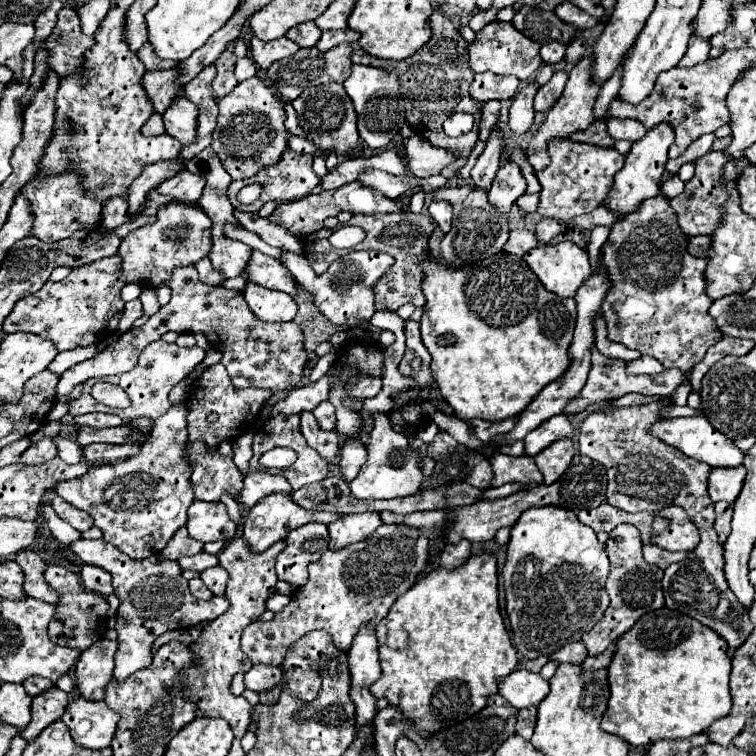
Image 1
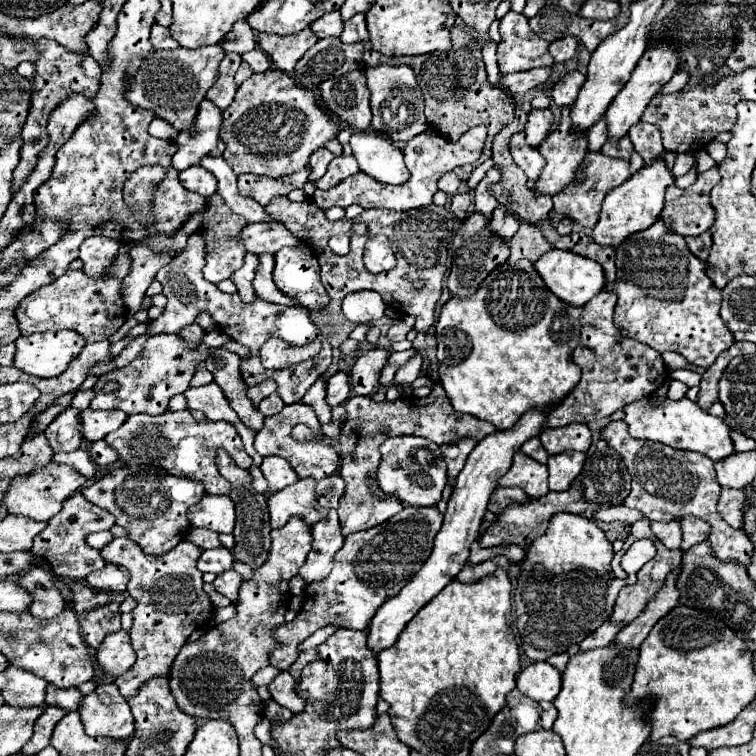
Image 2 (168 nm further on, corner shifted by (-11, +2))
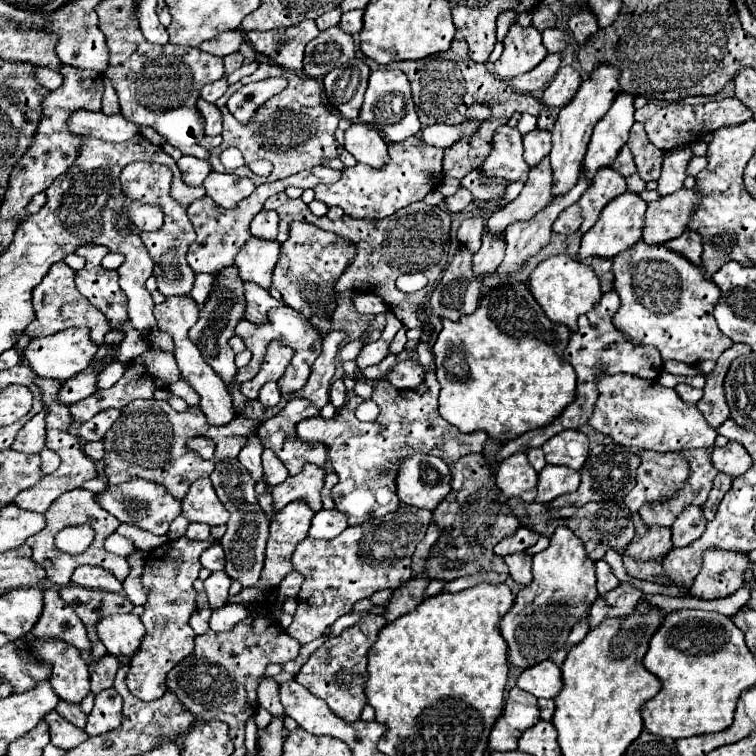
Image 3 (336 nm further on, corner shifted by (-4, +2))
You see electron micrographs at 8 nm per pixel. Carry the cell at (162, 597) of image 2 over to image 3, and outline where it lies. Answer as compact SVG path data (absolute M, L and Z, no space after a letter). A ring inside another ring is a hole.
M181 537L173 543L165 543L163 547L155 549L145 565L143 571L143 585L151 589L149 599L145 603L145 611L141 615L141 621L147 629L147 635L141 641L139 651L131 659L131 667L127 673L127 687L129 691L141 699L141 701L155 701L165 695L167 685L167 673L183 661L187 655L193 653L193 641L191 641L191 627L189 617L195 611L195 589L193 581L195 575L201 571L199 557L205 549L209 549L213 543L217 543L215 537L209 537L207 541L193 541L187 537Z

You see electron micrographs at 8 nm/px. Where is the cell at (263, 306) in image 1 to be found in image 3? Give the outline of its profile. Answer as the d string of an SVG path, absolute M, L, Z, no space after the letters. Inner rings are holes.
M249 237L235 257L243 281L253 281L269 289L273 267L279 259L279 241Z

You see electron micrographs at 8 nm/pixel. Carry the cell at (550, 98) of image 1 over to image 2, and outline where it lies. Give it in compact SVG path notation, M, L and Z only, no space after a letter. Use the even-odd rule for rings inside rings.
M568 71L568 73L560 79L560 83L556 83L556 85L552 87L552 91L550 91L552 101L554 101L558 107L566 107L566 105L574 103L576 97L578 97L580 87L584 85L584 79L586 79L586 75L582 75L580 71Z

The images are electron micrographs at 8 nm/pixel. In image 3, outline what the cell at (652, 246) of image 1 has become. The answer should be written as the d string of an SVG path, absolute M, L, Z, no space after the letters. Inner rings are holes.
M641 241L631 251L623 251L613 259L613 275L615 291L621 297L621 307L613 323L631 343L655 345L663 361L681 361L685 365L717 359L733 345L713 317L721 289L713 281L707 281L699 267L685 263L673 251L665 251L665 245L649 247Z

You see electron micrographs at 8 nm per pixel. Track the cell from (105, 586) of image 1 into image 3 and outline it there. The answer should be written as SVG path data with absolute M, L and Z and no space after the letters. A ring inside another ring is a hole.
M81 565L81 567L77 567L71 581L75 585L87 587L87 589L103 589L103 591L113 591L113 593L119 593L123 589L121 581L117 581L109 571L105 571L99 565Z

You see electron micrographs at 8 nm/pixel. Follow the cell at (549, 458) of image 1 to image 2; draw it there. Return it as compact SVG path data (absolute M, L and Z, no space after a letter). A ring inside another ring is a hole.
M564 451L560 455L548 457L548 471L550 471L550 489L552 491L566 491L572 483L572 479L580 473L584 465L586 453L580 451Z

